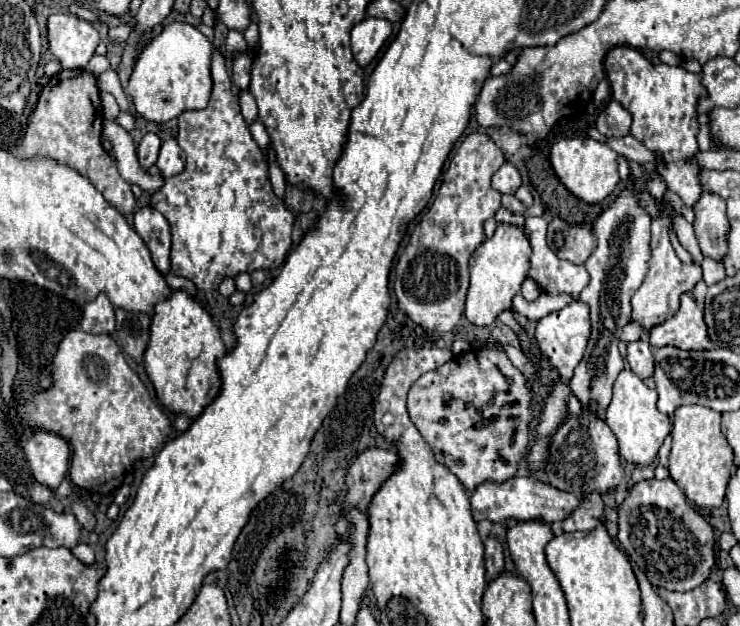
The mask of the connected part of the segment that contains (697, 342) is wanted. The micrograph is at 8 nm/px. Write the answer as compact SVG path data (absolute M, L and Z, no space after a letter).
M684 293L680 297L678 313L672 319L664 321L664 325L652 329L648 341L652 347L674 345L678 349L696 349L696 351L714 349L714 343L708 335L708 327L704 323L704 311L696 305L692 293Z

